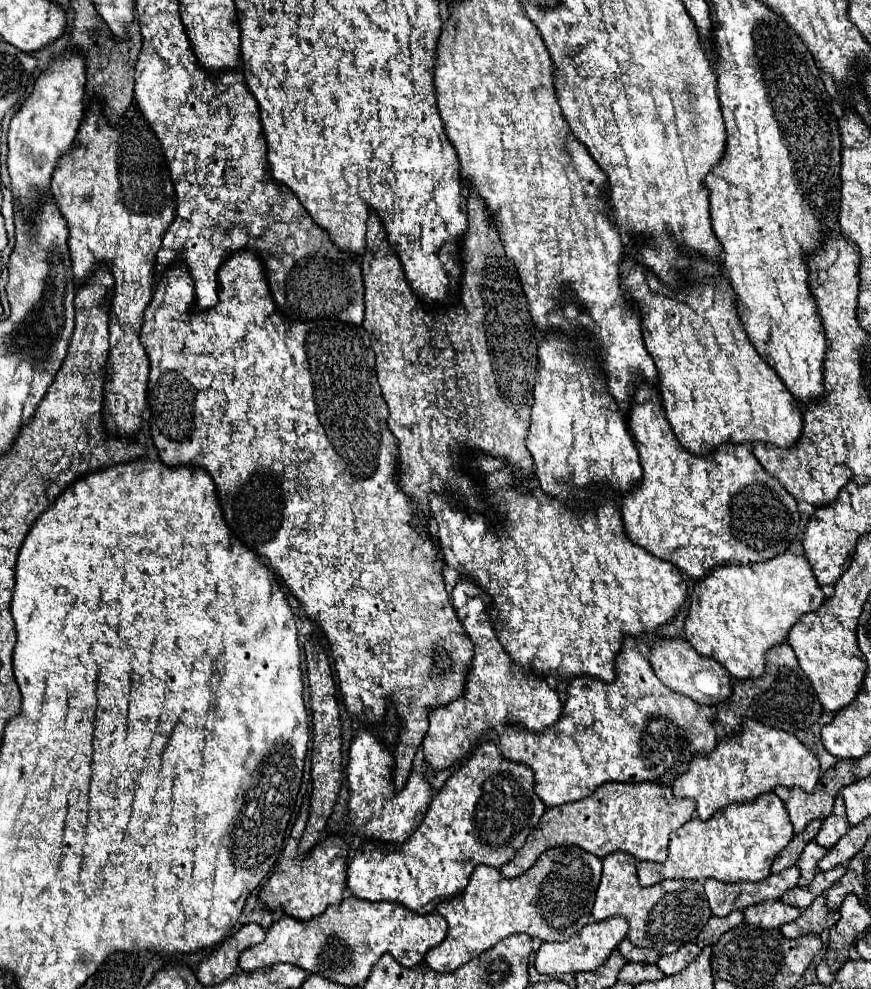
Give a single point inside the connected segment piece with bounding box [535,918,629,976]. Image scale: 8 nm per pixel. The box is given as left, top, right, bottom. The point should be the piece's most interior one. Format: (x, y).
(585, 951)

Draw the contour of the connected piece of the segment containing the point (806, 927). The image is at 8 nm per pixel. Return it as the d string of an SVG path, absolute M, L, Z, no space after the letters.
M817 896L815 902L801 912L801 916L795 922L783 924L781 932L785 938L795 940L803 934L821 934L823 930L829 930L839 920L837 910L829 910L825 906L825 896Z

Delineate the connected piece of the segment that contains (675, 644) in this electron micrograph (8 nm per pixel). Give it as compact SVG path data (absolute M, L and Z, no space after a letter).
M677 638L677 640L657 640L651 646L651 666L657 674L657 678L671 690L689 696L691 700L695 700L697 704L719 704L725 702L727 698L731 698L731 676L729 672L715 660L699 656L691 644L687 644L685 640Z

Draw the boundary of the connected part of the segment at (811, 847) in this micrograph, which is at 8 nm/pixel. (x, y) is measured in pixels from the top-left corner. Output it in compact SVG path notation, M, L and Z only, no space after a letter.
M811 842L811 844L805 846L805 850L803 850L803 854L799 856L799 862L797 862L797 866L799 866L799 870L801 870L801 878L799 878L797 884L799 884L801 888L805 888L805 886L809 886L809 884L813 882L815 874L819 872L819 870L817 870L817 862L819 862L825 854L827 854L827 850L821 848L821 846L817 846L815 842Z

